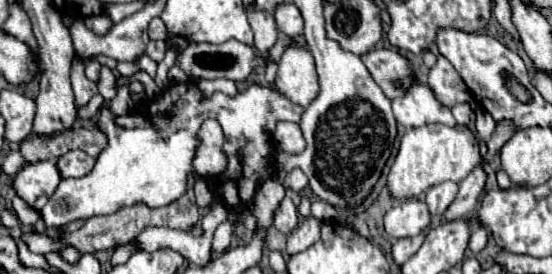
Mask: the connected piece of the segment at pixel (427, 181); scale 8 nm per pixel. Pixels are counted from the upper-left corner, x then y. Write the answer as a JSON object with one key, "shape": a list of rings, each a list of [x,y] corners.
{"shape":[[[438,123],[412,127],[400,139],[398,155],[388,171],[388,191],[394,199],[410,199],[442,181],[458,183],[478,165],[478,159],[478,141],[468,127],[446,127]]]}

